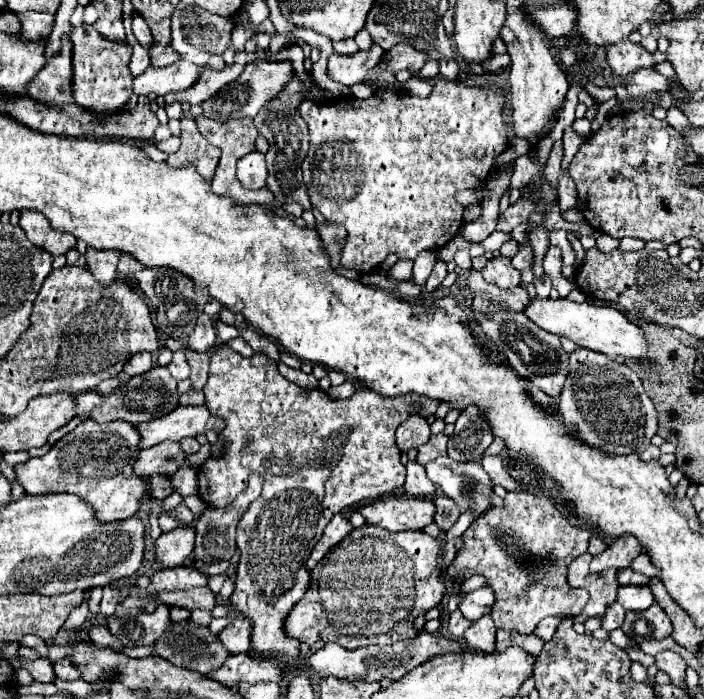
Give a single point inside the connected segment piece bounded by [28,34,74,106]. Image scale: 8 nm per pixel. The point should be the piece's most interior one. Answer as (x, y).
(53, 84)

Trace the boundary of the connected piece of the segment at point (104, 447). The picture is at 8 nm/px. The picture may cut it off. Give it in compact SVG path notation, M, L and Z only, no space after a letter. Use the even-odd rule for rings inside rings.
M94 420L82 422L74 432L66 434L60 438L48 454L40 458L30 458L26 464L18 464L16 470L16 480L26 488L26 494L54 494L54 492L68 492L68 494L78 494L82 500L86 500L94 510L100 522L116 522L130 518L138 512L140 500L148 494L148 482L146 478L138 476L134 472L134 460L140 452L140 434L138 430L128 424L128 422L108 422L108 424L98 424Z

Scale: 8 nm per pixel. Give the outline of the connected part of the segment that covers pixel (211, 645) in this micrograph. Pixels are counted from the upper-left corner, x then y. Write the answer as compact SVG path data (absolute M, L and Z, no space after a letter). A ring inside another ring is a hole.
M184 620L184 622L170 624L170 628L156 640L152 656L160 656L160 658L172 662L174 666L180 666L180 668L186 668L192 672L208 674L208 672L220 668L224 664L224 660L230 656L230 652L222 646L218 634L212 634L208 626L196 626L190 620Z

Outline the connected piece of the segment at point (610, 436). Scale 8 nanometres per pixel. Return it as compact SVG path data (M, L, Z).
M578 348L578 350L570 352L570 374L560 392L558 408L560 408L562 420L566 424L572 424L578 430L578 436L586 444L592 444L594 448L600 448L602 452L608 452L608 454L618 454L618 456L620 454L640 454L640 446L642 446L640 442L646 442L646 446L648 446L650 438L658 430L656 408L654 408L652 400L648 398L648 394L644 392L644 386L642 386L640 378L636 376L636 372L630 370L622 362L610 360L608 356L586 350L586 348Z

